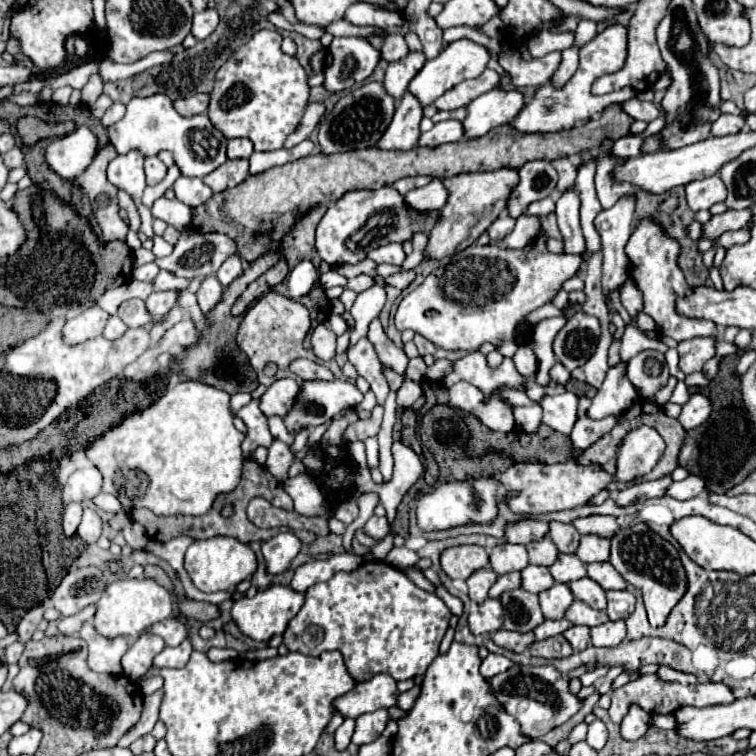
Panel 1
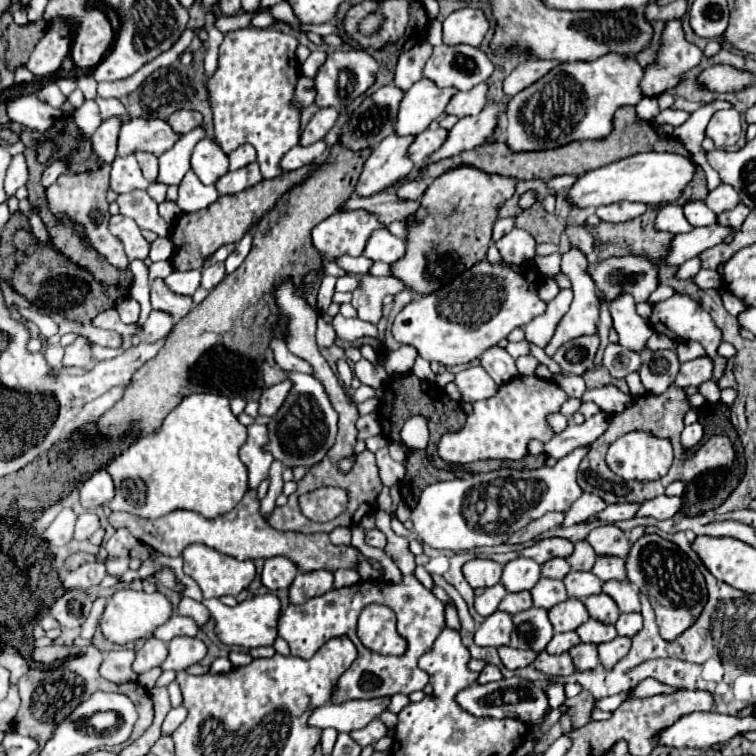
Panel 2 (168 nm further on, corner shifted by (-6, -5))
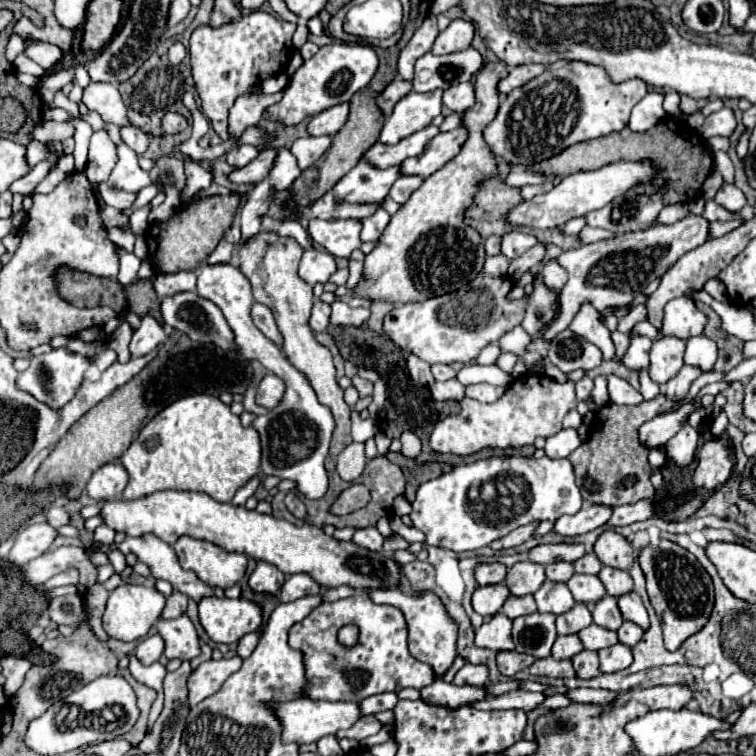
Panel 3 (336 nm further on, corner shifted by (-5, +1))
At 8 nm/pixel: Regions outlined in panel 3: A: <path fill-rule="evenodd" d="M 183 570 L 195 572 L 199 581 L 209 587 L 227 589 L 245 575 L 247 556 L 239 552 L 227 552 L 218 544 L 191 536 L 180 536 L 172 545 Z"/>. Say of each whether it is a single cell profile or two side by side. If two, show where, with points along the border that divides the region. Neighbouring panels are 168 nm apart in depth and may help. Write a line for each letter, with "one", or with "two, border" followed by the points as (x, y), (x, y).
A: one

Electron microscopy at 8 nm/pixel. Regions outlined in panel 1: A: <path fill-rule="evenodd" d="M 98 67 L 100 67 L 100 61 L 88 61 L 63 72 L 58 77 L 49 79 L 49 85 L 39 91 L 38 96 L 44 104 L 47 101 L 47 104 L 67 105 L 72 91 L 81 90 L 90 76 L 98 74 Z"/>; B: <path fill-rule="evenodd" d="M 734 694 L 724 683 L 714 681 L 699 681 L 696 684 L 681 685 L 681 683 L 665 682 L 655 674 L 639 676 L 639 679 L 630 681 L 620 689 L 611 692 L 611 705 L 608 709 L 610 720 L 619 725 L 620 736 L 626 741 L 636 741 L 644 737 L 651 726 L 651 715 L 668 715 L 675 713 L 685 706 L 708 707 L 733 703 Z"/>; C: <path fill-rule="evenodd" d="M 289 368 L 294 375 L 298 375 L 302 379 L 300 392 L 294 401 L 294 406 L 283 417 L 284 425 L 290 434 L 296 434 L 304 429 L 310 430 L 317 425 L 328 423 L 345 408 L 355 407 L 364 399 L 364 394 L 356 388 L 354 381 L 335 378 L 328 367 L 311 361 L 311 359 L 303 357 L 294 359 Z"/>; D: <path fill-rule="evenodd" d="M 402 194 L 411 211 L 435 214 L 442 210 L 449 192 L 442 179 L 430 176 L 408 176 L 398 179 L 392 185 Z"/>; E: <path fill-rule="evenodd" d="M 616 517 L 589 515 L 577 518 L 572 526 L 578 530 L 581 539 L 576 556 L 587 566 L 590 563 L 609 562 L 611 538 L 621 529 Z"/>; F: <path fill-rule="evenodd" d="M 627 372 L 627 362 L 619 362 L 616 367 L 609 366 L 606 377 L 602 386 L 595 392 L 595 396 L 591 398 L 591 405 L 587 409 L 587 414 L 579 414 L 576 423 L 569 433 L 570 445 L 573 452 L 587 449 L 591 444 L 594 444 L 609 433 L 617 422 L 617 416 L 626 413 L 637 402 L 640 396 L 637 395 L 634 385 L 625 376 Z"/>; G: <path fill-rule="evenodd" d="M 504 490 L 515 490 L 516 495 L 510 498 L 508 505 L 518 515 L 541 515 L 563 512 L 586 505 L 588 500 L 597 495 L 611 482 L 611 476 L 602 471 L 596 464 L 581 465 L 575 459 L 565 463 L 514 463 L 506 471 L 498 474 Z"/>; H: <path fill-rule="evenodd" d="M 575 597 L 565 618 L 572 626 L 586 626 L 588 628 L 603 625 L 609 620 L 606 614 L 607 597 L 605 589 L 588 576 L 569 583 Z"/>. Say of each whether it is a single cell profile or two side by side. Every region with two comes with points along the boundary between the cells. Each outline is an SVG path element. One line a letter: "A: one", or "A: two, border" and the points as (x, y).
A: two, border (72, 90), (67, 85), (57, 87), (51, 93), (51, 102)
B: two, border (650, 716), (639, 706), (633, 705), (623, 716), (619, 725)
C: two, border (335, 378), (318, 378), (302, 380)
D: two, border (433, 179), (424, 186), (408, 191), (403, 196)
E: two, border (581, 536), (583, 534), (595, 534), (610, 539)
F: two, border (586, 416), (593, 419), (611, 415), (616, 416)
G: one
H: two, border (575, 599), (582, 600), (593, 608), (604, 610)

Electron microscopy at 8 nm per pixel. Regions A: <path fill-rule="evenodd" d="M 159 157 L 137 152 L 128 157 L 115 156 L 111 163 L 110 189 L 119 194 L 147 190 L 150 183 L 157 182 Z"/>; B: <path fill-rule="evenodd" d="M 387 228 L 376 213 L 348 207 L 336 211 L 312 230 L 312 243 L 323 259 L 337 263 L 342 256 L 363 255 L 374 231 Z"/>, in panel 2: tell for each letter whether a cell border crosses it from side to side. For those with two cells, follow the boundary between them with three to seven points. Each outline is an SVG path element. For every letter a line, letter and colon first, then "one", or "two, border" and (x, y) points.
A: two, border (135, 155), (141, 173), (151, 182)
B: one

